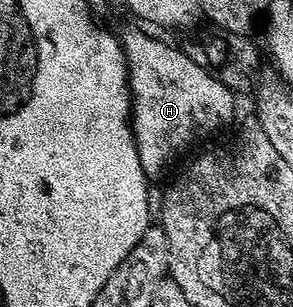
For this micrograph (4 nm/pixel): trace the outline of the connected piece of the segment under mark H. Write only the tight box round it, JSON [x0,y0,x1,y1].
[121,30,236,179]

